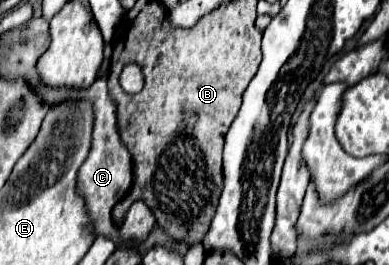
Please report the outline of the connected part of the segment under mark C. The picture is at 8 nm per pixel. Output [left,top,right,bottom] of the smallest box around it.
[77,59,131,235]

